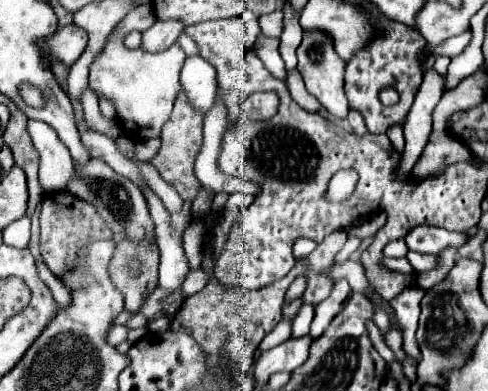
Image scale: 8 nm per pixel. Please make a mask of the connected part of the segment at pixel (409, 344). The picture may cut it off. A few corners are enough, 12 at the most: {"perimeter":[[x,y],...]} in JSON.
{"perimeter":[[407,286],[391,300],[409,356],[421,354],[415,340],[425,290]]}

